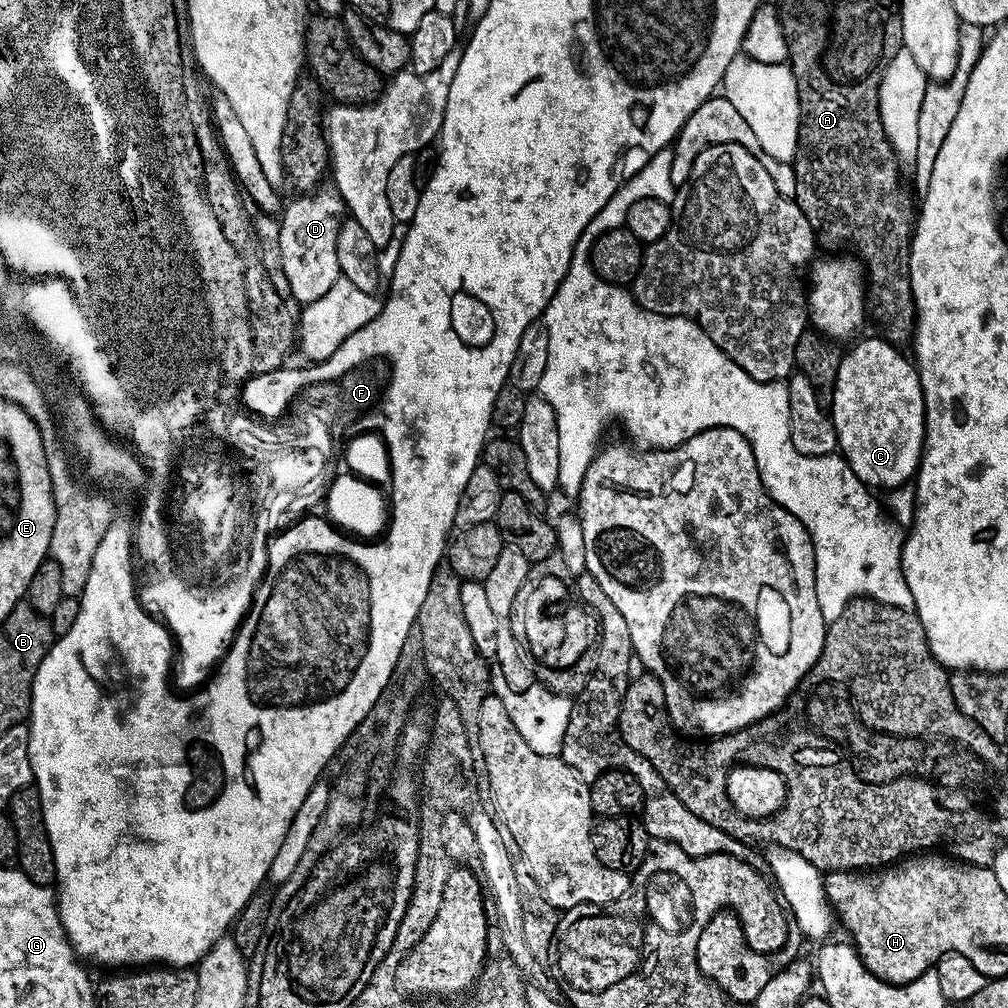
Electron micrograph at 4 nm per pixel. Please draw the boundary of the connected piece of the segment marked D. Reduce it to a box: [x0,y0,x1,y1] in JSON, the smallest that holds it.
[279,187,346,306]

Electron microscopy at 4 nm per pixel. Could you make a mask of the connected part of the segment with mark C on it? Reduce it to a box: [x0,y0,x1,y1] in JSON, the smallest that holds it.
[830,338,924,490]

